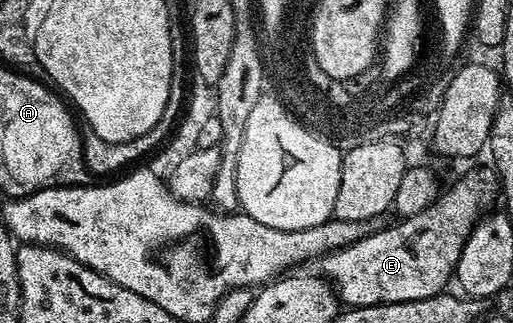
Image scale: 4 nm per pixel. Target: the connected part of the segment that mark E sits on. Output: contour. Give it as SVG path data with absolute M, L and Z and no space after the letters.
M469 175L459 180L450 191L442 190L427 209L402 218L398 227L382 226L381 230L355 241L351 246L332 252L324 260L324 274L335 284L340 302L349 307L379 307L383 303L406 303L442 294L448 288L445 286L449 279L451 283L454 278L463 245L482 218L481 210L492 201L493 195L495 199L495 183L490 179Z

